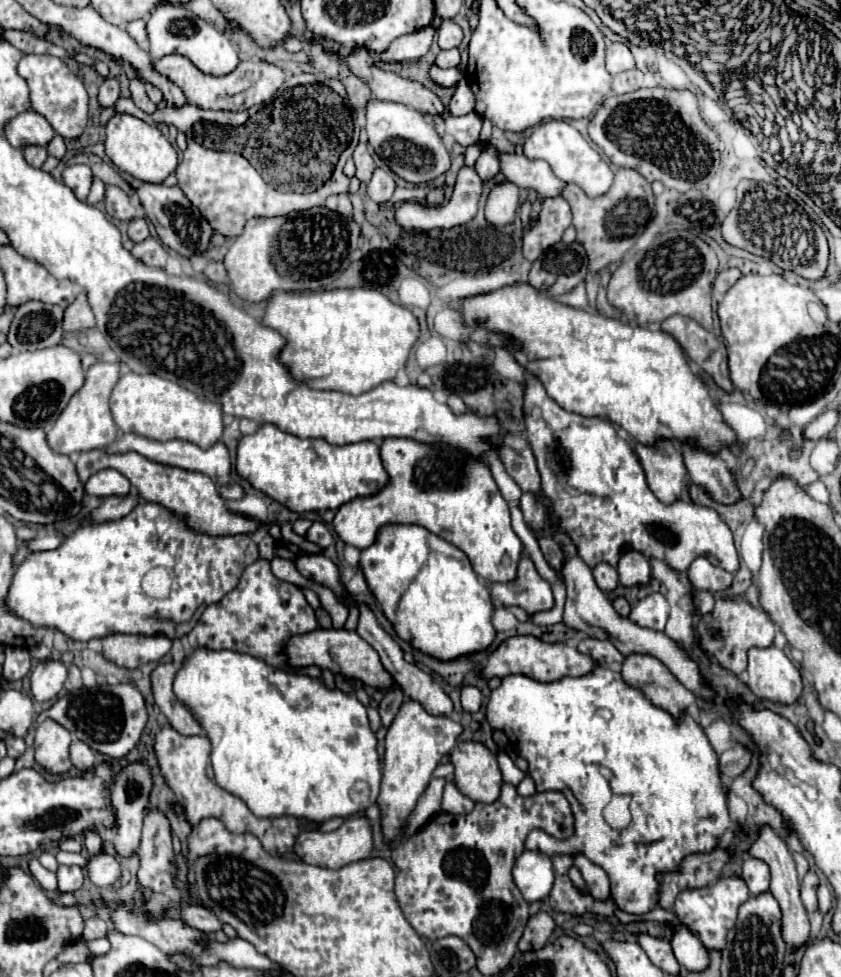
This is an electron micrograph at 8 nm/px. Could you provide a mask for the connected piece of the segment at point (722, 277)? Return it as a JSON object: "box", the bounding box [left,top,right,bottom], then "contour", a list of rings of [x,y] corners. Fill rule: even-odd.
{"box":[714,268,740,294],"contour":[[[728,268],[728,270],[722,270],[718,276],[716,276],[716,282],[714,282],[714,292],[718,294],[724,294],[738,278],[740,278],[740,270],[738,268]]]}

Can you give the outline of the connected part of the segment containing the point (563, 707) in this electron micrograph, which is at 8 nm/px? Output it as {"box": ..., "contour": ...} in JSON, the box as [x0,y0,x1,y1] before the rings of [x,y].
{"box":[486,664,740,914],"contour":[[[596,664],[588,674],[572,678],[566,676],[554,682],[538,682],[524,674],[510,674],[502,678],[502,684],[492,690],[486,706],[488,722],[494,730],[502,730],[516,752],[528,760],[528,772],[536,782],[536,792],[548,792],[550,782],[558,780],[564,784],[564,770],[568,770],[568,760],[574,756],[582,762],[602,762],[604,768],[612,772],[610,788],[614,794],[630,794],[630,814],[632,822],[624,830],[594,828],[594,822],[582,818],[584,822],[574,822],[574,836],[558,840],[552,836],[528,836],[526,848],[540,850],[548,856],[554,854],[576,854],[582,852],[592,864],[604,868],[610,878],[610,890],[616,906],[624,912],[644,914],[656,908],[658,900],[658,872],[674,872],[684,856],[692,852],[712,852],[722,834],[730,830],[740,830],[738,824],[730,820],[726,796],[722,792],[718,756],[710,746],[700,724],[694,722],[686,712],[674,718],[662,708],[656,708],[644,694],[628,684],[624,684],[620,672]]]}

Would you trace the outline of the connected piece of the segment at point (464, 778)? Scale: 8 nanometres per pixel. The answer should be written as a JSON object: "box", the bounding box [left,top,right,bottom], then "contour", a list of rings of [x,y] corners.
{"box":[450,740,502,802],"contour":[[[474,740],[458,742],[450,750],[450,762],[454,764],[454,784],[474,802],[492,802],[500,796],[502,774],[496,756]]]}

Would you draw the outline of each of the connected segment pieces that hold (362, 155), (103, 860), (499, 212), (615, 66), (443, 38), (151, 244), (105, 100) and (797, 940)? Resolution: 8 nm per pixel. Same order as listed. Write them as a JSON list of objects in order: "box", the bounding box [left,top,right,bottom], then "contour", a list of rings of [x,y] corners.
[{"box":[354,144,376,182],"contour":[[[364,144],[356,146],[356,150],[354,150],[354,164],[356,164],[356,178],[360,182],[368,182],[376,166],[374,166],[374,160],[368,154],[368,150],[366,150]]]},{"box":[88,854,122,886],"contour":[[[102,854],[88,862],[88,876],[96,886],[114,886],[122,878],[120,862],[116,856]]]},{"box":[486,182,520,226],"contour":[[[510,182],[494,184],[486,200],[486,220],[494,226],[508,226],[516,220],[520,208],[520,192]]]},{"box":[606,42,634,76],"contour":[[[620,42],[610,44],[610,48],[606,52],[606,70],[612,76],[616,76],[616,74],[630,70],[630,68],[634,68],[634,56],[632,56],[630,48]]]},{"box":[438,18,462,50],"contour":[[[444,18],[440,28],[438,28],[438,46],[440,46],[440,50],[456,48],[460,42],[462,42],[462,28],[454,20]]]},{"box":[132,236,168,268],"contour":[[[148,236],[146,240],[134,244],[132,254],[136,258],[144,260],[144,264],[158,266],[158,268],[164,268],[166,266],[166,258],[168,258],[168,252],[164,250],[164,246],[156,238],[152,238],[152,236]]]},{"box":[98,78,120,106],"contour":[[[106,78],[100,86],[100,92],[98,92],[98,100],[102,106],[114,106],[116,100],[118,100],[118,94],[120,94],[120,88],[118,88],[118,80],[114,78]]]},{"box":[748,826,810,952],"contour":[[[762,826],[758,832],[756,842],[748,848],[748,854],[754,858],[764,860],[770,866],[770,892],[772,896],[778,900],[780,910],[782,910],[782,938],[786,942],[786,948],[796,952],[800,946],[810,942],[810,922],[808,922],[808,914],[804,912],[802,900],[800,900],[800,884],[798,884],[798,876],[796,876],[796,866],[794,866],[794,858],[788,850],[788,846],[784,844],[784,840],[770,828],[770,826]]]}]

